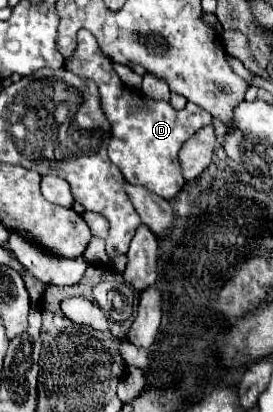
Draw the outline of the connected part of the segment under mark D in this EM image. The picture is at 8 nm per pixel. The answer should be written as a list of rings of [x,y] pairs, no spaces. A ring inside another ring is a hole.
[[[86,29],[78,31],[78,45],[74,49],[74,55],[66,59],[64,67],[68,71],[74,71],[74,75],[82,79],[94,81],[98,87],[102,111],[106,111],[110,119],[110,161],[120,167],[120,173],[128,183],[142,185],[164,199],[172,199],[184,187],[178,151],[182,143],[200,127],[212,123],[212,117],[208,111],[202,111],[194,103],[188,103],[184,109],[178,111],[168,101],[146,99],[138,89],[130,91],[130,87],[120,81],[112,65],[114,61],[98,47],[94,35],[90,35],[90,31]]]

